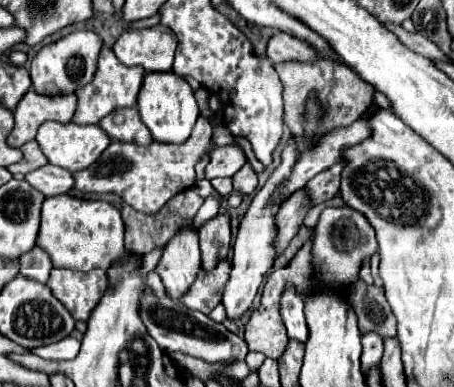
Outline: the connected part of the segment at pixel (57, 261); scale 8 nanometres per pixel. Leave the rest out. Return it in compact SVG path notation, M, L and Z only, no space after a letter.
M69 195L47 197L41 207L41 227L37 245L49 253L53 267L73 271L105 271L125 253L121 213L105 201L87 201Z

